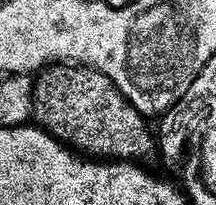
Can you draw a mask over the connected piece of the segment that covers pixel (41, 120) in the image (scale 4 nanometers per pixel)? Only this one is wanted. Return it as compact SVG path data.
M84 66L41 71L32 89L31 119L55 140L88 158L140 162L143 156L151 154L152 144L154 148L154 132L148 129L145 116L114 87L106 74Z

